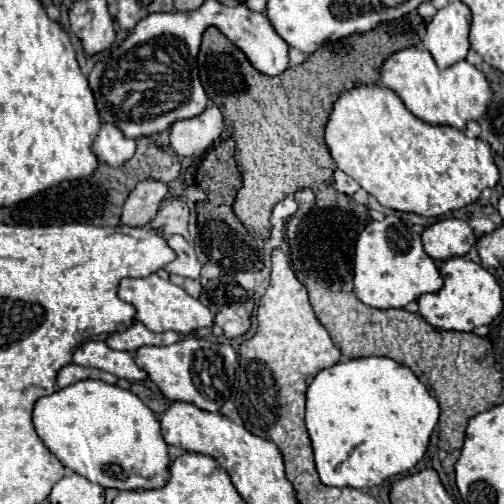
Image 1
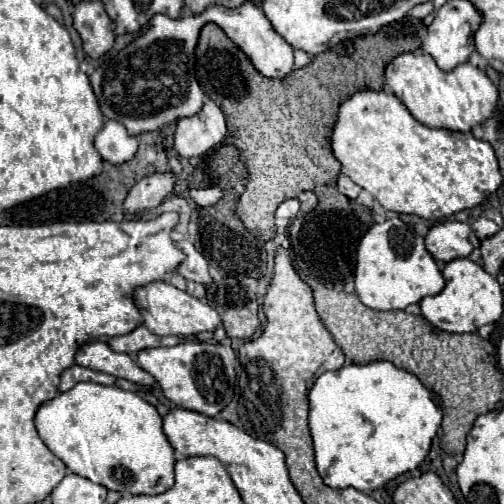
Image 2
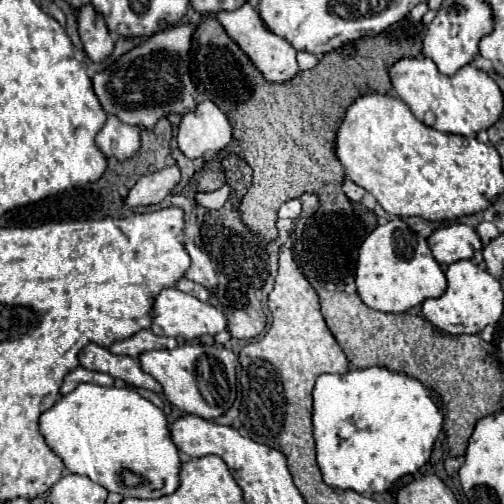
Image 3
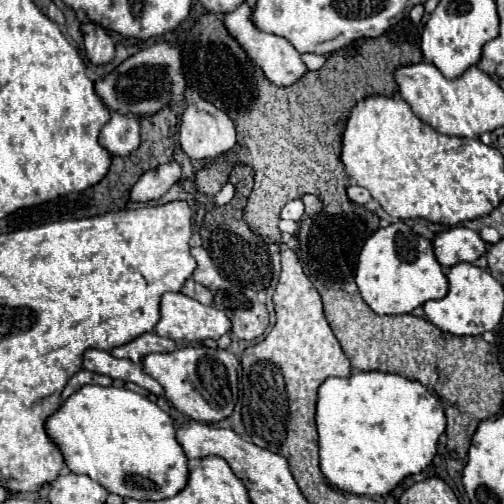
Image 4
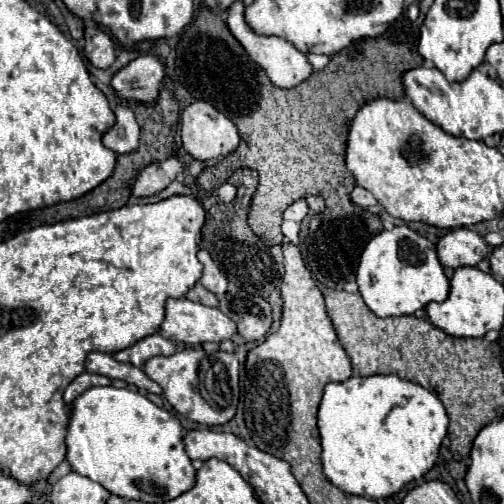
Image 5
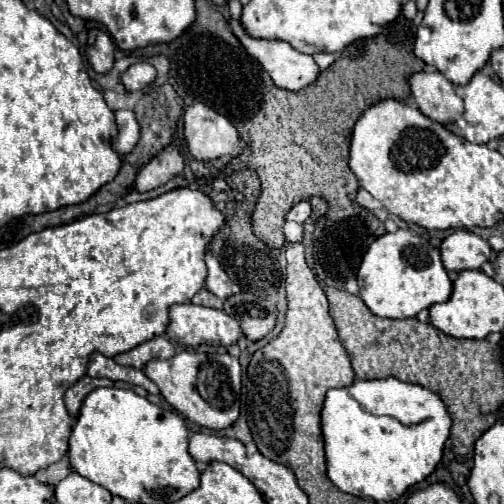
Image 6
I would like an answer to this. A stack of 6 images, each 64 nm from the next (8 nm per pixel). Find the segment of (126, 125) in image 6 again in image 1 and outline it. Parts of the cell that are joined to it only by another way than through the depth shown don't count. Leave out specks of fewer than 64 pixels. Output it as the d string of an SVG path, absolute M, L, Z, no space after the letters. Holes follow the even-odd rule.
M102 124L92 150L100 162L106 162L110 166L122 166L134 156L136 140L126 138L120 128L116 128L116 124Z

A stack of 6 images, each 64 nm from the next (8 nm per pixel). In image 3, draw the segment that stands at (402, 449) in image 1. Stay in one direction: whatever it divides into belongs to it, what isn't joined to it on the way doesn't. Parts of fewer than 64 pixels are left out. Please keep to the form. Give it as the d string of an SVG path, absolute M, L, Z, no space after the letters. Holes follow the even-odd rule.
M386 368L322 374L314 386L314 440L322 478L336 490L386 492L398 478L420 470L442 432L444 414L436 396L416 378Z

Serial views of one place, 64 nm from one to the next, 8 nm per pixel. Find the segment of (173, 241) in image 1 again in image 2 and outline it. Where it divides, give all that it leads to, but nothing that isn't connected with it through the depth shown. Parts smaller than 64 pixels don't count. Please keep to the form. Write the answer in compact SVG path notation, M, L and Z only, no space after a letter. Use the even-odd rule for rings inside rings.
M180 240L176 244L186 254L186 260L178 266L176 272L182 274L186 280L192 280L198 284L212 284L212 276L208 272L208 260L194 248L194 244L188 240Z

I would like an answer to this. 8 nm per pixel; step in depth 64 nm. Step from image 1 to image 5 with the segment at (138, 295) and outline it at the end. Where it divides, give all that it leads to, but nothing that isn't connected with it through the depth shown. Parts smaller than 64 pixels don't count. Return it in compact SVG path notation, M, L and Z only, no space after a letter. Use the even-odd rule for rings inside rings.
M170 298L166 302L166 318L160 326L160 334L188 346L204 342L220 344L236 336L236 322L218 308L208 308L188 298Z

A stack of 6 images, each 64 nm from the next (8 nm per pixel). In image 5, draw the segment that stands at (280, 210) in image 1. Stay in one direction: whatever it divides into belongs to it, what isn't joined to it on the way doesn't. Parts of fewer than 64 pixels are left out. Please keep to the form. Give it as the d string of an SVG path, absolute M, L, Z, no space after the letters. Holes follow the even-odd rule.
M302 198L302 200L298 200L298 202L294 202L286 212L284 212L284 220L294 220L294 222L302 222L302 218L306 216L306 212L308 212L308 208L304 208L304 204L306 204L306 200Z

